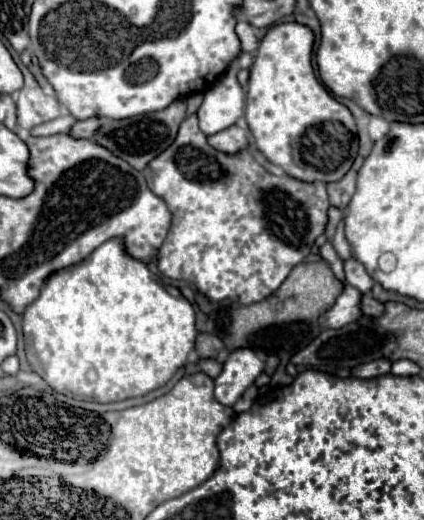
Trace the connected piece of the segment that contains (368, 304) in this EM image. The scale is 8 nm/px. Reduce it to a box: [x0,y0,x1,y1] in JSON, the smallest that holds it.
[361,292,385,318]

